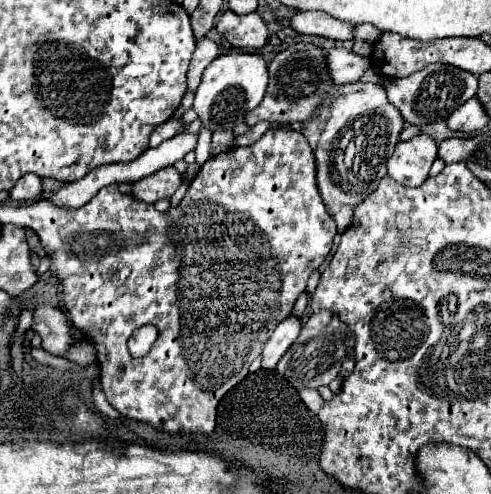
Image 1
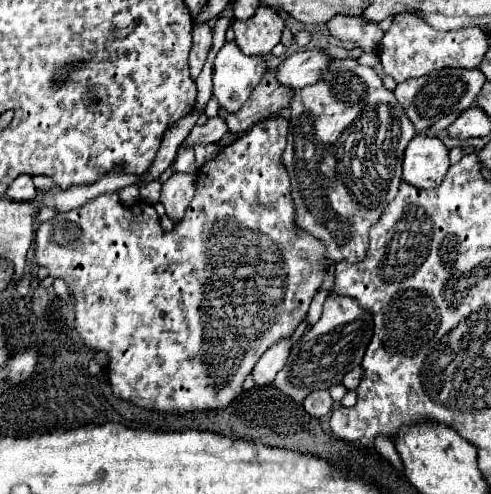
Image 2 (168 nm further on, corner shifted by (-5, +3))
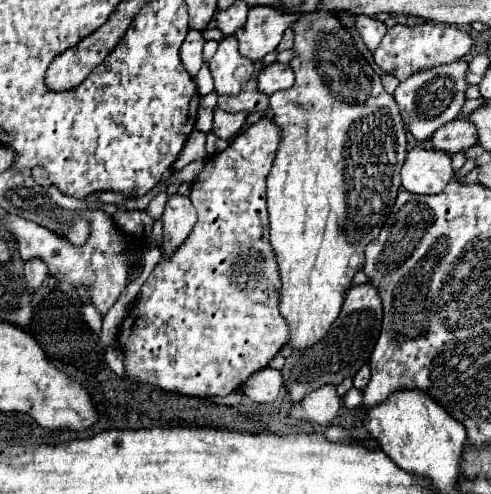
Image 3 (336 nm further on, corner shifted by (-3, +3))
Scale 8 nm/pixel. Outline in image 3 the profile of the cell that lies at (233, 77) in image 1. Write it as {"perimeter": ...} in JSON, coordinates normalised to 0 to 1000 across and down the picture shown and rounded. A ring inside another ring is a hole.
{"perimeter":[[[458,73],[446,85],[446,97],[430,117],[426,138],[438,166],[438,186],[446,194],[483,194],[511,162],[519,142],[515,126],[487,109],[479,73]]]}

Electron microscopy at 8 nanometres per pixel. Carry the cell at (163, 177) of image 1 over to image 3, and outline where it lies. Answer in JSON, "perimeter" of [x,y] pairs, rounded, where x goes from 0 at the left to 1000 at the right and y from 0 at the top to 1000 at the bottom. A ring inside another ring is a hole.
{"perimeter":[[[352,393],[340,405],[328,445],[332,445],[332,514],[348,514],[385,478],[401,445],[401,433],[381,397]]]}

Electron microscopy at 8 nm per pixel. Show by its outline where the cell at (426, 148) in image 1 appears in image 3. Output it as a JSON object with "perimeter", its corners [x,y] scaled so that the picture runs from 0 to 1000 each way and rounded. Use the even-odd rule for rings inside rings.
{"perimeter":[[[845,296],[817,340],[817,377],[841,393],[894,393],[919,364],[919,316],[886,300]]]}

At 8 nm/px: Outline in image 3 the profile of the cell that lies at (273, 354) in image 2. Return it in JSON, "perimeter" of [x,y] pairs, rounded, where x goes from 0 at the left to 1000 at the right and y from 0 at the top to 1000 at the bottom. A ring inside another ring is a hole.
{"perimeter":[[[544,741],[544,745],[519,753],[515,761],[507,761],[507,769],[495,781],[495,798],[503,798],[515,814],[544,818],[568,802],[572,781],[576,781],[572,749]]]}

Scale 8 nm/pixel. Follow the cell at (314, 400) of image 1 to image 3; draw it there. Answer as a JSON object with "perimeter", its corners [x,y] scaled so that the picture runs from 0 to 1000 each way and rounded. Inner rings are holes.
{"perimeter":[[[662,781],[621,802],[605,822],[589,830],[589,838],[597,846],[633,850],[642,858],[670,858],[690,834],[690,814],[695,810],[682,794],[682,781]]]}

